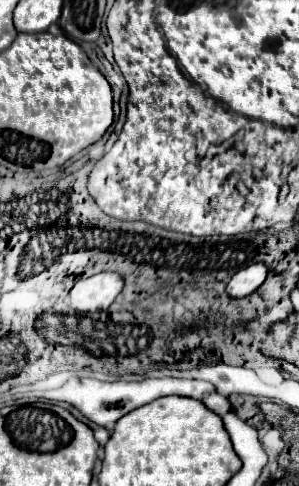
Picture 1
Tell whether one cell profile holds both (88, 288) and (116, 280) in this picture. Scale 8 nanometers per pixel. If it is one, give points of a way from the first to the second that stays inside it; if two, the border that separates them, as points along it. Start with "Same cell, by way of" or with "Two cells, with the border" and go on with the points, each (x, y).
Same cell, by way of (102, 292)

